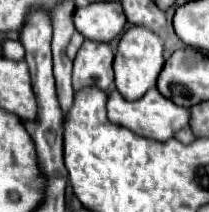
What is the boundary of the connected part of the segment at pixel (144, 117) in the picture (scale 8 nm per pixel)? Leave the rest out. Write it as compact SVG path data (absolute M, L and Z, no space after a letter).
M113 87L107 93L107 117L113 123L121 123L123 127L131 129L133 133L137 133L141 137L167 141L173 137L175 131L179 131L181 127L187 127L189 111L185 107L179 107L173 101L165 99L157 89L149 89L149 93L145 93L145 97L141 97L141 101L125 101L125 97L121 97L121 93L117 93L117 89Z

